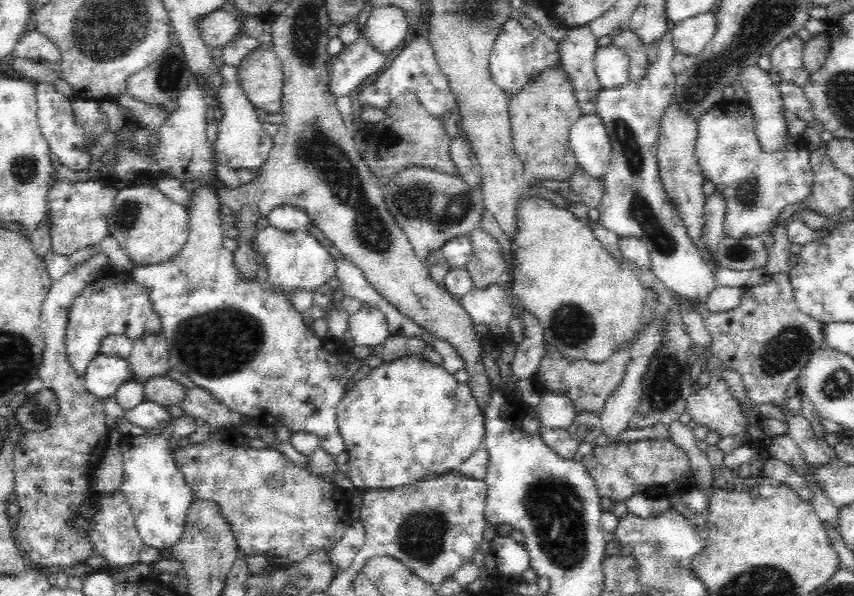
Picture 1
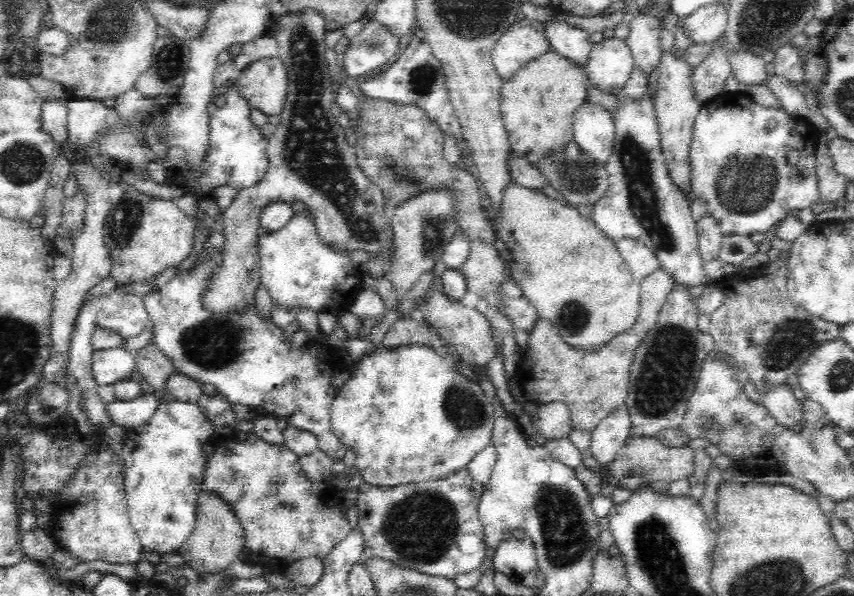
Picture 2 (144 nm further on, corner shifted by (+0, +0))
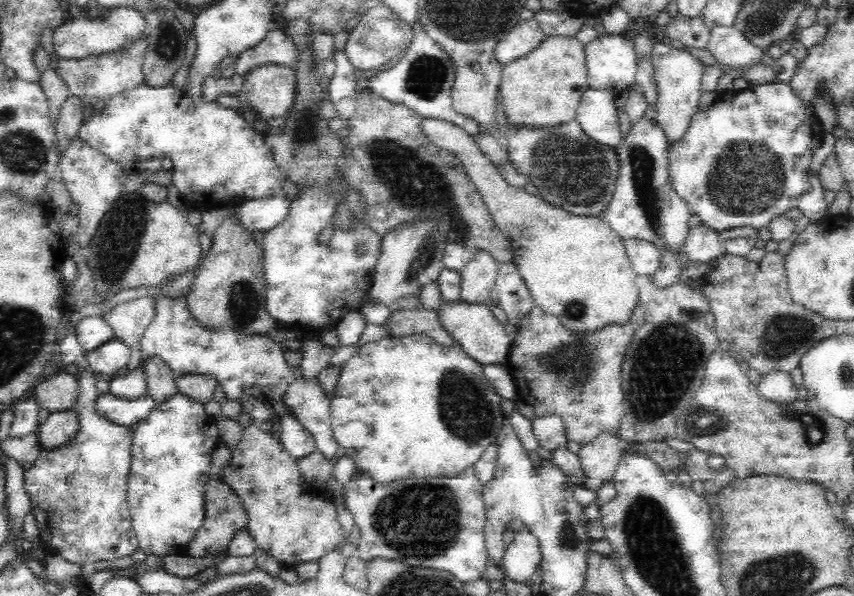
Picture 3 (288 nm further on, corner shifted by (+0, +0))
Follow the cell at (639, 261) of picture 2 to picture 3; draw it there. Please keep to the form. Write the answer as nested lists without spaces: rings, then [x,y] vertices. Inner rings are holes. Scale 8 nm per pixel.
[[[624,240],[624,250],[632,264],[632,272],[638,278],[648,280],[654,272],[658,272],[662,252],[654,244],[650,244],[646,240]]]

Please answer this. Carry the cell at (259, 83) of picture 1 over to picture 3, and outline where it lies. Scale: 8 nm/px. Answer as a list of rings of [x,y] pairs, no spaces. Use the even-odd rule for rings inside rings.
[[[260,64],[252,68],[244,76],[240,96],[264,120],[284,118],[296,98],[296,76],[292,66]]]

